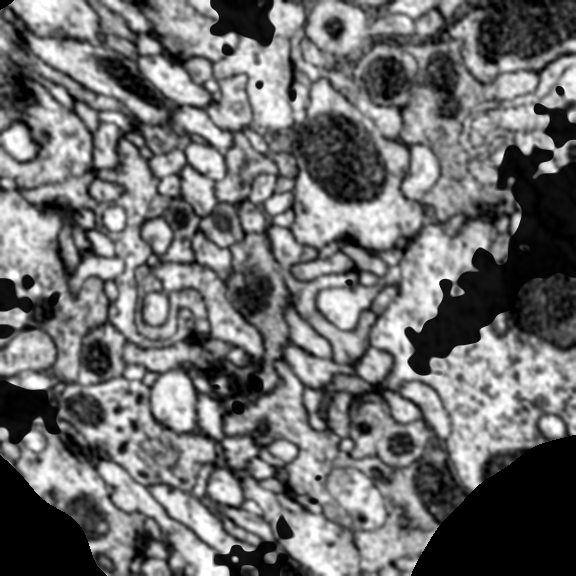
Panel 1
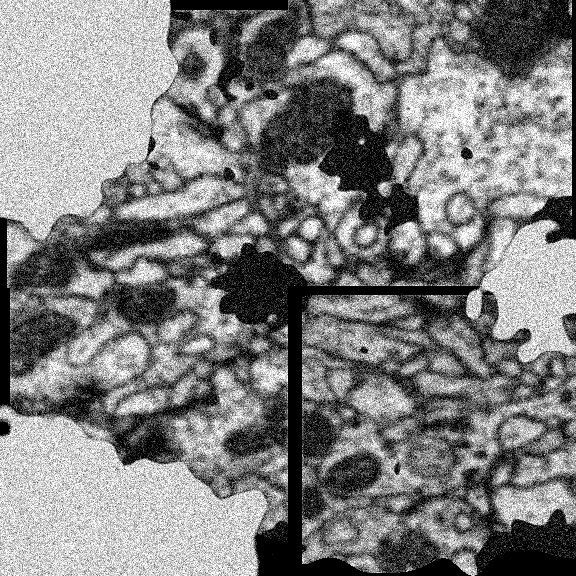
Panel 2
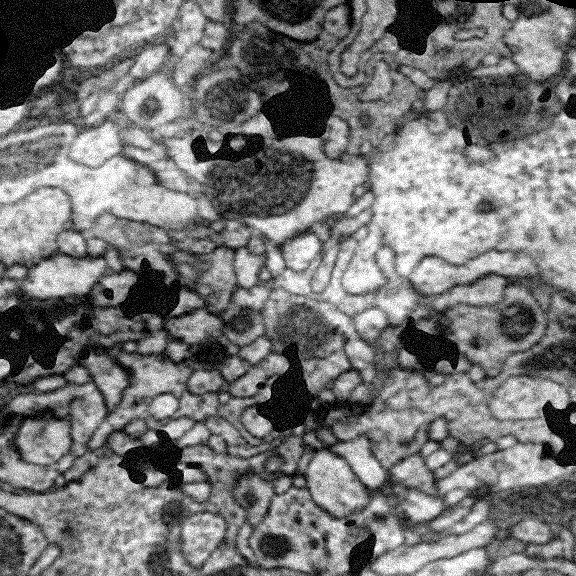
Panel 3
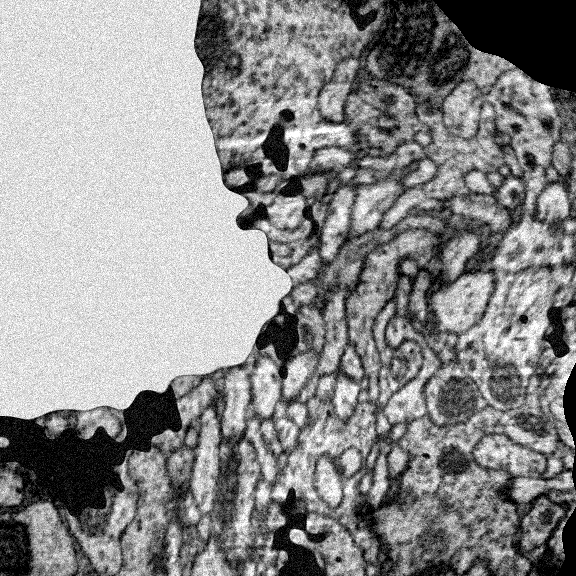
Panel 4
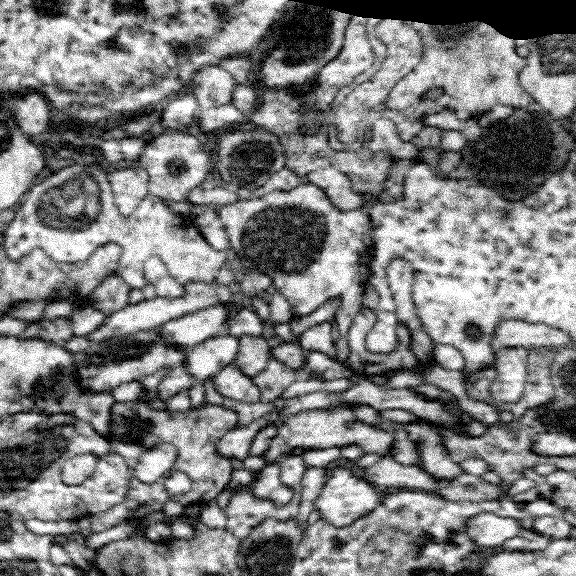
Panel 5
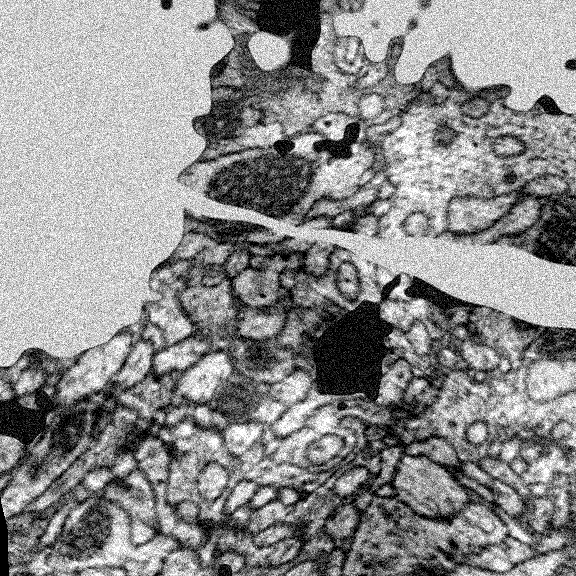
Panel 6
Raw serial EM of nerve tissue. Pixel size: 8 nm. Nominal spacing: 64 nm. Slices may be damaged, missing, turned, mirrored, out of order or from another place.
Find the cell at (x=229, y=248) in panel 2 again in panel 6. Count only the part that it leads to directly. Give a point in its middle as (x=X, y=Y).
(x=195, y=348)

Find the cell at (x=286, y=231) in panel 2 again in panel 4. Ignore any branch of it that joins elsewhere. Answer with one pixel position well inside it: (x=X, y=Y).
(x=305, y=271)

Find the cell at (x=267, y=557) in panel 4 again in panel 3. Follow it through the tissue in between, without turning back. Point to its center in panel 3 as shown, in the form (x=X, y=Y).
(x=78, y=377)

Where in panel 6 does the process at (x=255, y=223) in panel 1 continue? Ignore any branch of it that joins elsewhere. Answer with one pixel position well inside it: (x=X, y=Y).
(x=253, y=328)

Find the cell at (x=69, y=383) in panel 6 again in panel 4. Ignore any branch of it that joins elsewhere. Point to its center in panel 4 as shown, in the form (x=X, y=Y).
(x=205, y=475)

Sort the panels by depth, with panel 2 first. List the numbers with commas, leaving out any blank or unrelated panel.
2, 5, 4, 1, 3, 6

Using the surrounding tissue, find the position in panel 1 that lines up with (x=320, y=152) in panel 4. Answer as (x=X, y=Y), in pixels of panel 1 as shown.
(x=382, y=363)

